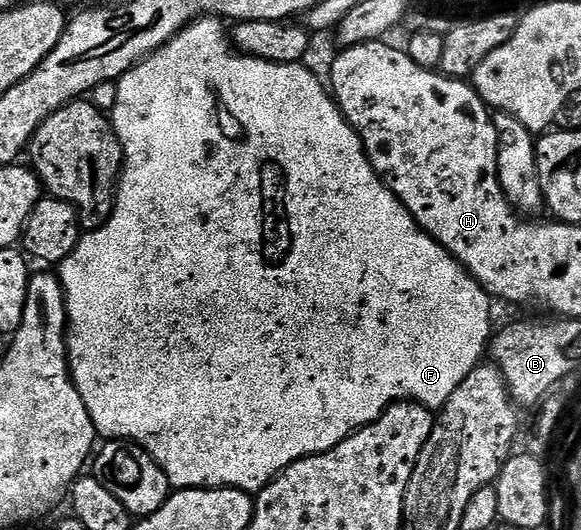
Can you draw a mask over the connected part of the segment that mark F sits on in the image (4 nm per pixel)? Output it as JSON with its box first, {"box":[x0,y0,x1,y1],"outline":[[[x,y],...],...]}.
{"box":[58,16,494,494],"outline":[[[205,16],[193,20],[168,44],[162,45],[157,52],[141,60],[116,81],[117,102],[110,111],[110,119],[124,151],[124,166],[120,170],[120,178],[116,185],[112,213],[103,226],[85,231],[81,235],[76,249],[58,266],[58,275],[60,285],[64,287],[64,302],[68,311],[68,367],[72,370],[72,380],[76,384],[78,394],[82,394],[82,402],[86,402],[86,410],[94,422],[97,437],[105,441],[131,440],[138,447],[145,448],[154,458],[154,462],[158,462],[173,489],[238,488],[241,492],[259,494],[275,476],[285,472],[291,464],[307,456],[317,456],[330,451],[351,432],[357,432],[359,428],[365,428],[367,424],[375,422],[391,404],[396,404],[399,400],[413,400],[414,403],[425,404],[433,410],[443,408],[450,394],[454,394],[454,390],[462,386],[464,379],[477,368],[489,351],[490,341],[494,335],[493,301],[484,287],[462,267],[456,257],[451,256],[432,235],[420,227],[419,222],[410,214],[410,210],[406,210],[404,203],[385,186],[380,175],[372,169],[368,155],[364,153],[364,144],[360,141],[360,136],[348,125],[348,120],[340,112],[340,106],[330,95],[325,81],[323,84],[310,69],[304,68],[303,63],[275,64],[257,56],[241,54],[231,47],[228,49],[224,45],[224,36],[226,40],[226,24],[223,19]]]}

